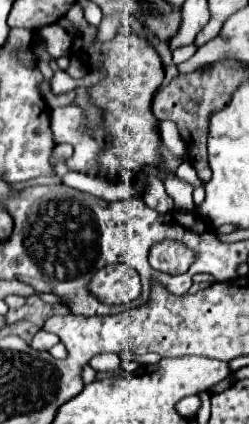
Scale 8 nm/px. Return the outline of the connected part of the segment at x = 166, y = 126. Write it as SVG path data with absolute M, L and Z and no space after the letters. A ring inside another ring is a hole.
M162 121L160 123L160 133L162 133L162 141L168 149L172 149L172 153L176 153L178 157L184 157L186 153L186 143L180 137L176 125L172 121Z

